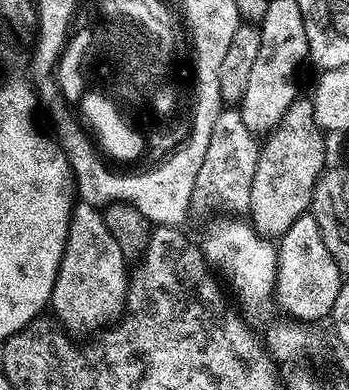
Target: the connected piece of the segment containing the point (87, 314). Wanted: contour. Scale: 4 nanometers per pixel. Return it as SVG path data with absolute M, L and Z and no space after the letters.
M79 201L71 208L71 224L63 250L63 260L53 285L50 310L68 332L102 332L122 316L127 306L129 263L124 259L113 233L103 220L103 212L94 203Z

